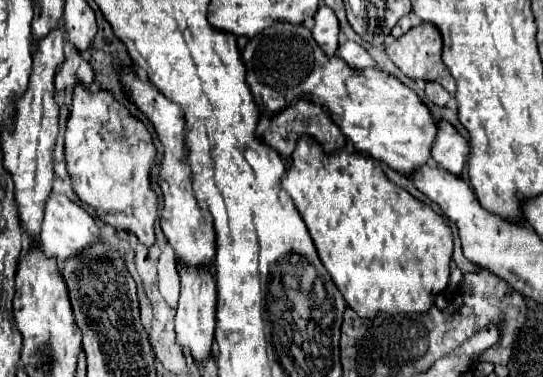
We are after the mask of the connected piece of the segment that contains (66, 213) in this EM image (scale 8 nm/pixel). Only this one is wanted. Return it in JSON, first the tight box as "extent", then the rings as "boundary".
{"extent":[41,192,99,262],"boundary":[[[51,192],[51,196],[45,200],[43,224],[41,224],[41,244],[43,244],[45,256],[55,258],[59,262],[67,260],[69,256],[75,256],[75,252],[79,252],[79,248],[85,248],[87,244],[93,244],[95,240],[99,240],[91,232],[93,224],[95,224],[93,216],[89,216],[79,204],[69,200],[65,194]]]}

